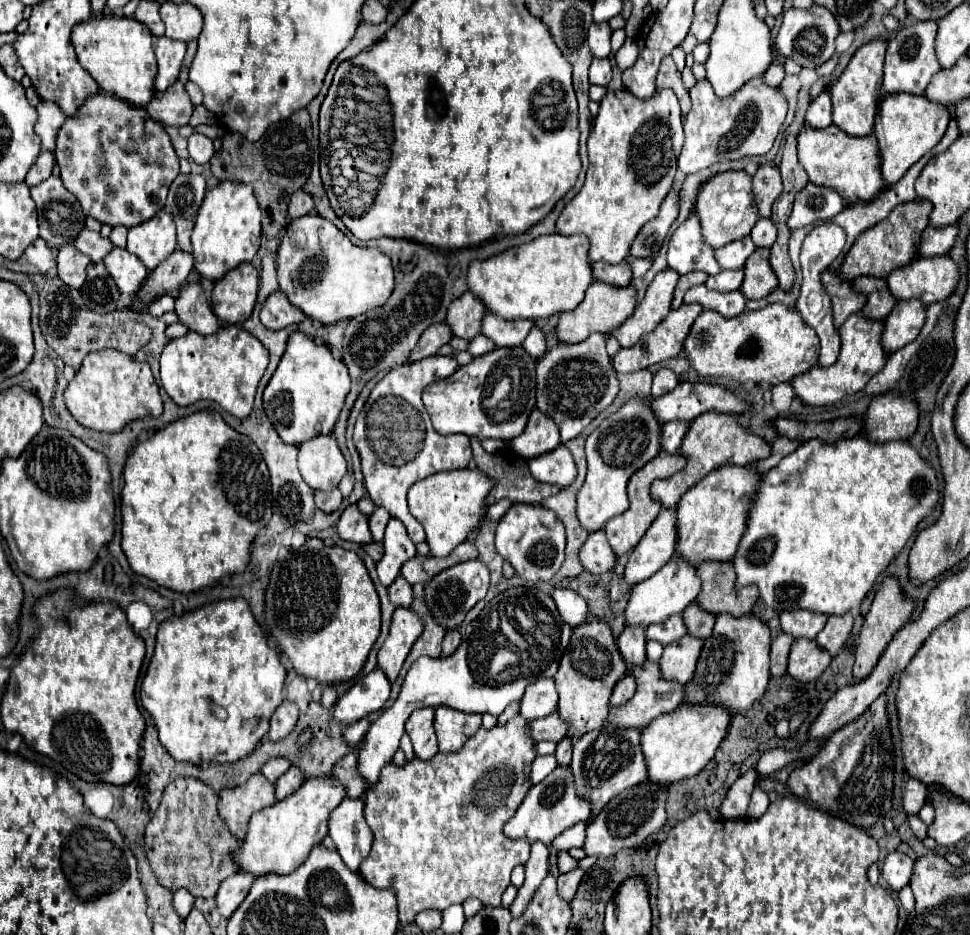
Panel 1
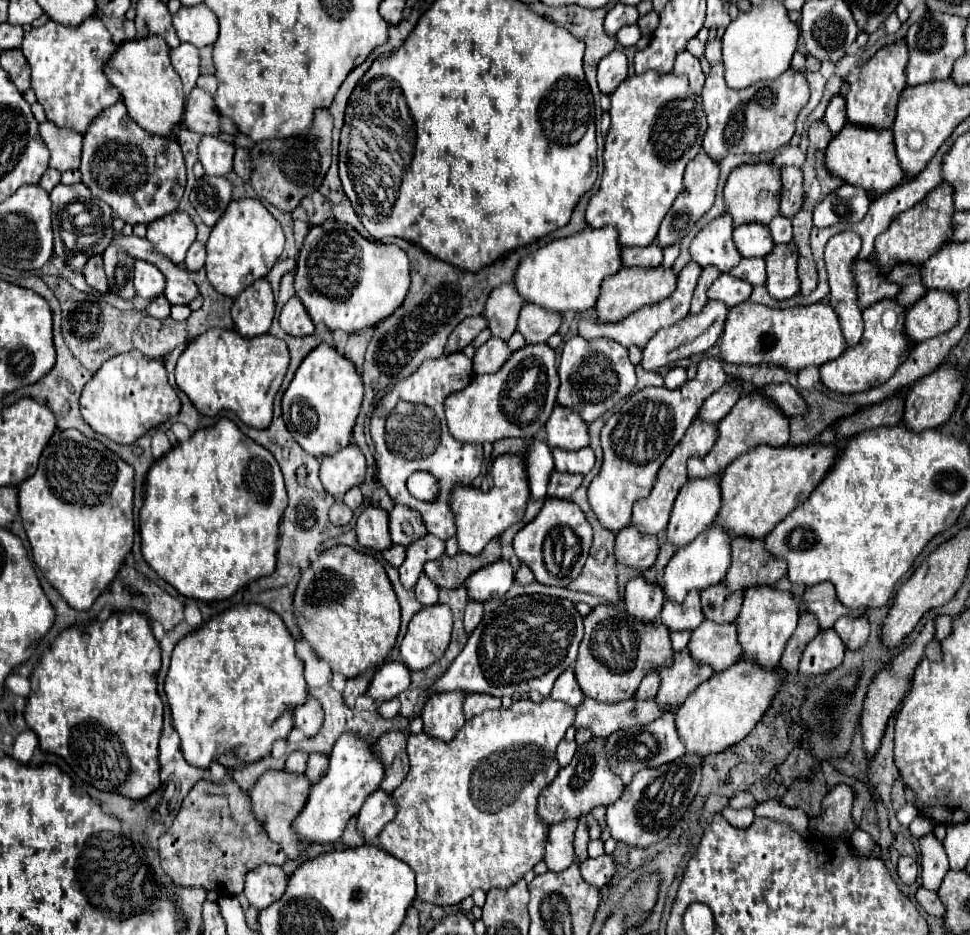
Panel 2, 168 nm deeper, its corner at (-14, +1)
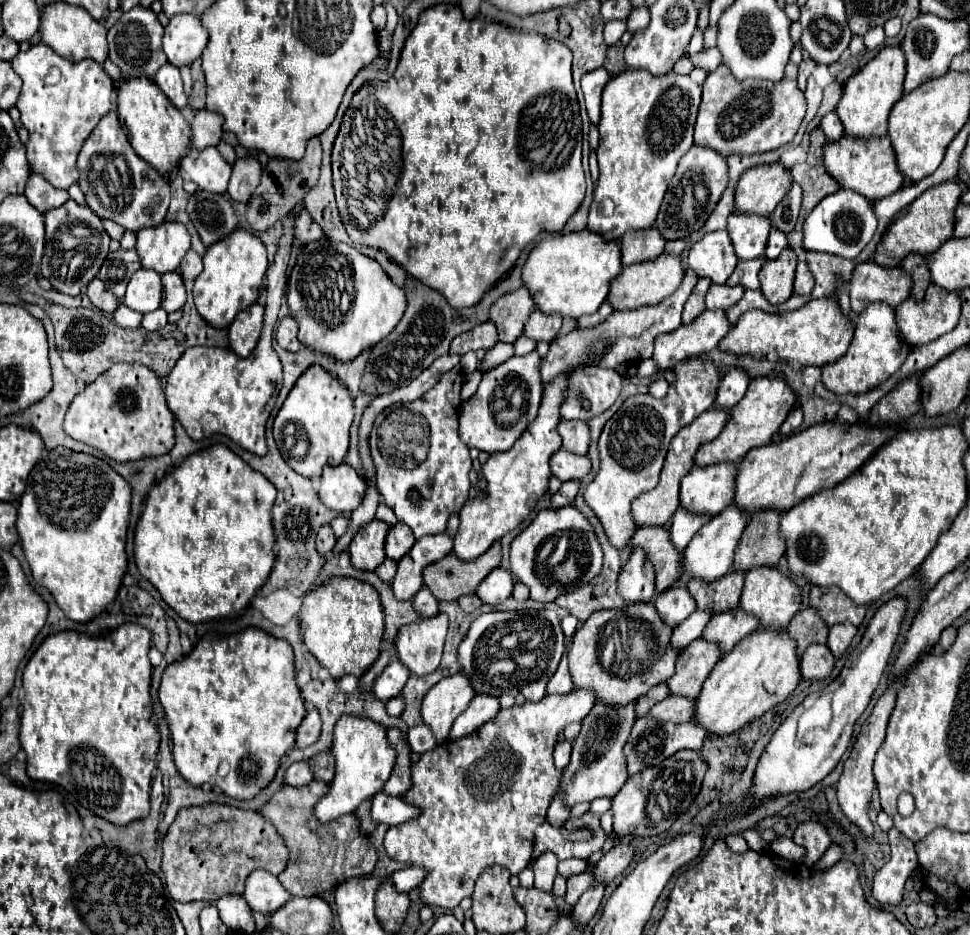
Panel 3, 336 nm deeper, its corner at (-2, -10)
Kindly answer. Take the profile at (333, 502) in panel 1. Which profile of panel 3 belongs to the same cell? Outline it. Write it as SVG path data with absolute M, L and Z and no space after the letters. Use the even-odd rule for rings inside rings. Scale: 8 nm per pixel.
M328 524L322 526L320 532L318 532L318 536L316 536L316 550L318 550L318 554L320 556L330 554L330 550L334 548L334 542L336 542L336 536L334 536L332 528Z

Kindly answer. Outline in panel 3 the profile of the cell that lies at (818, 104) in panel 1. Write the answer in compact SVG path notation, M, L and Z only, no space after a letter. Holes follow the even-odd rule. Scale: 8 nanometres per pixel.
M836 112L826 114L826 116L822 118L820 128L824 130L824 134L828 136L830 142L834 142L834 140L838 140L840 136L844 136L844 126L842 126L842 122L840 122L840 118L838 118Z

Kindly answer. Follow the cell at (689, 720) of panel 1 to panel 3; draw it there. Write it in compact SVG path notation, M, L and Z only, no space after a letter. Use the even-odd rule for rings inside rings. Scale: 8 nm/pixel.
M754 630L742 638L730 654L724 654L708 680L696 702L696 724L702 724L708 734L734 734L750 720L762 716L776 704L784 702L800 682L800 656L796 642L784 630Z

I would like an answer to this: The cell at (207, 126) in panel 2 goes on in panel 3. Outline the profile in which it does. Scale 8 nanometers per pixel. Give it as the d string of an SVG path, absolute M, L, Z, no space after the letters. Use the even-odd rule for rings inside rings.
M196 110L192 120L192 146L196 150L204 150L210 146L218 146L222 138L222 116L210 110Z

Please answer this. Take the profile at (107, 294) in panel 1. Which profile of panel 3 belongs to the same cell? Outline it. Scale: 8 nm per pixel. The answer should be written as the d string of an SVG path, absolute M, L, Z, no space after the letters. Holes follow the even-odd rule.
M120 248L120 250L108 254L98 278L102 278L102 282L106 282L106 288L110 292L114 292L118 298L124 298L126 284L130 282L132 274L138 268L140 268L140 258L138 258L136 250L122 250Z

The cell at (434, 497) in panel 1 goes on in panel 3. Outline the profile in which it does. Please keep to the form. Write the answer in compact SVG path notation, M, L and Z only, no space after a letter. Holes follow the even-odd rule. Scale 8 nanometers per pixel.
M598 340L590 348L590 356L586 362L576 364L556 376L552 382L544 386L542 402L536 420L528 430L522 432L522 438L514 442L514 446L508 452L496 452L490 454L486 464L482 464L482 474L486 478L484 496L468 498L468 502L460 510L460 528L454 538L454 554L460 560L474 560L480 554L484 554L496 540L500 540L504 534L514 530L534 508L534 504L540 500L542 494L548 492L548 484L552 478L550 472L550 456L560 450L562 436L558 436L558 422L562 420L560 406L566 400L566 388L568 378L572 372L576 372L582 366L594 366L596 360L612 346L612 340Z

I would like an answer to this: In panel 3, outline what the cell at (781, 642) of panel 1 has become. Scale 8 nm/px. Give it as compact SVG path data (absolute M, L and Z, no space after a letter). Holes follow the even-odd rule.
M804 608L800 610L792 620L790 620L790 626L788 626L788 632L790 636L798 642L798 652L802 654L810 644L818 642L818 644L826 644L826 638L828 638L828 626L826 622L822 622L818 610L814 608Z

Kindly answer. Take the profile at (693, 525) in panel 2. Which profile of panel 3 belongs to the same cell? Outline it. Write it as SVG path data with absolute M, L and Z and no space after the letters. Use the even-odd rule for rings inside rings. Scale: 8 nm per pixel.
M718 462L714 466L694 466L680 488L680 506L696 514L720 514L734 502L738 464Z

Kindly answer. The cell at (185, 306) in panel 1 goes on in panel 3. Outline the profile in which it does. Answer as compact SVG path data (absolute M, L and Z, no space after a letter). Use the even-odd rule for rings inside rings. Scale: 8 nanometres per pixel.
M166 272L166 274L162 274L162 284L164 284L162 308L166 312L180 310L186 302L186 290L184 290L182 276L178 272Z

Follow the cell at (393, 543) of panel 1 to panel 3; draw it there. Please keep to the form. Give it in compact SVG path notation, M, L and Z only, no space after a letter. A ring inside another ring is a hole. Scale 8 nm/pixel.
M446 532L426 536L416 540L412 550L398 562L398 572L392 582L394 596L398 600L412 600L414 594L422 588L422 570L432 564L442 560L446 554L452 552L454 540Z

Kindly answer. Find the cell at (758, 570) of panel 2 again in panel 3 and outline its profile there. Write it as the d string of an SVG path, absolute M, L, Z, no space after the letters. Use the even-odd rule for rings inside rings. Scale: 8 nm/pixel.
M762 510L748 520L736 550L734 568L748 572L752 566L776 566L782 558L786 544L778 534L780 514L776 510Z

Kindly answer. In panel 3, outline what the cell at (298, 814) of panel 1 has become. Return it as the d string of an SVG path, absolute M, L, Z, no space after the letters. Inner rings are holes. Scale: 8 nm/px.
M344 714L334 726L332 754L336 758L336 776L330 782L330 792L316 804L314 814L320 822L330 822L342 814L350 814L360 802L378 794L396 762L396 750L386 738L386 728L370 718Z

